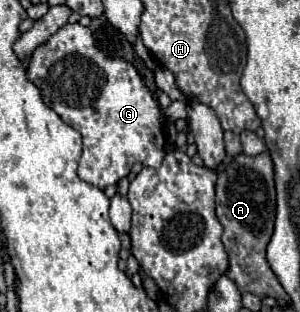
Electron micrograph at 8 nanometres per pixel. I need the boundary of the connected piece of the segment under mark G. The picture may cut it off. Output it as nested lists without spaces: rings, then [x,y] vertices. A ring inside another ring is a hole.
[[[65,25],[61,27],[47,43],[35,49],[27,63],[27,77],[31,83],[35,83],[41,91],[43,101],[73,129],[77,129],[83,135],[83,155],[79,159],[79,177],[99,189],[105,189],[109,185],[117,185],[119,179],[127,177],[131,167],[139,161],[147,167],[159,167],[165,157],[165,133],[161,125],[161,109],[153,95],[149,93],[147,85],[143,83],[141,75],[135,71],[135,67],[123,59],[111,59],[105,57],[97,47],[95,39],[89,27]]]

